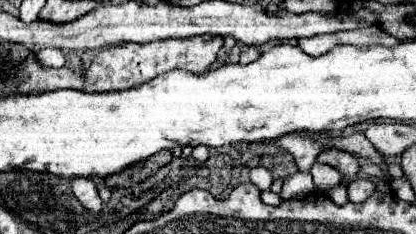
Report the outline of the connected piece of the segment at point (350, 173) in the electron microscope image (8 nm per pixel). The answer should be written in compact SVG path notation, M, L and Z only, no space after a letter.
M324 150L318 156L318 162L324 162L332 168L336 168L338 172L342 172L346 178L356 178L356 174L360 172L360 164L358 160L348 154L348 152L340 152L340 150Z

